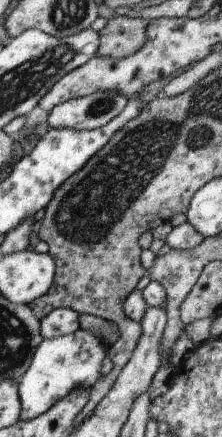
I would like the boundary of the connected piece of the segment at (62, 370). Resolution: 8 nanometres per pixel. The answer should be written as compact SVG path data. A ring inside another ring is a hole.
M80 328L71 334L60 336L54 339L42 339L39 346L32 354L29 366L25 372L18 377L18 399L20 402L19 421L28 421L43 414L55 401L63 398L68 390L73 390L76 386L82 386L89 391L95 380L101 378L97 374L99 363L104 356L107 356L107 349L104 348L103 340L95 337L89 331Z

